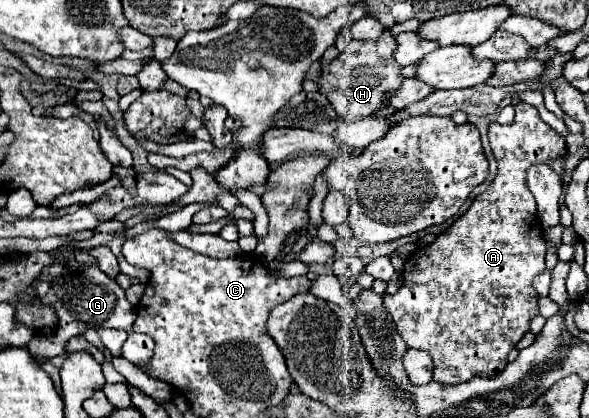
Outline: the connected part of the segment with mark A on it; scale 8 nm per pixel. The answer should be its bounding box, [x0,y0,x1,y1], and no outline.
[383,102,567,384]

